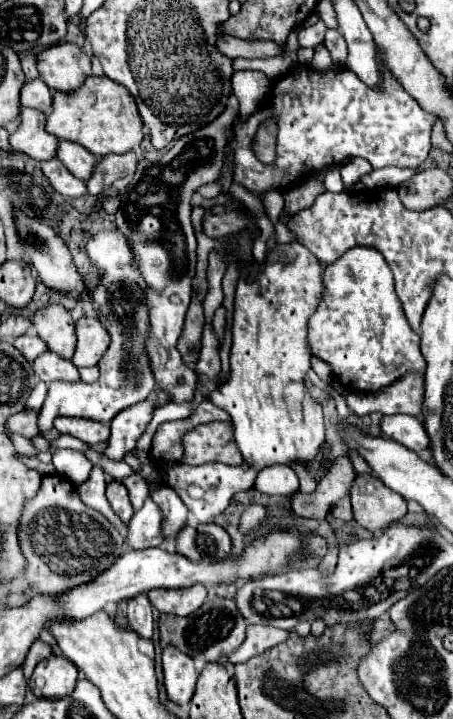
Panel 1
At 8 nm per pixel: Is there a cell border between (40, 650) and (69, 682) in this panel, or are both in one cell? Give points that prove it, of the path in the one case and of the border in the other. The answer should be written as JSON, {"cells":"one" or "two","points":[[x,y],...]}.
{"cells":"two","points":[[28,680],[32,677],[34,668],[42,660],[45,660],[46,658],[49,658],[53,655]]}

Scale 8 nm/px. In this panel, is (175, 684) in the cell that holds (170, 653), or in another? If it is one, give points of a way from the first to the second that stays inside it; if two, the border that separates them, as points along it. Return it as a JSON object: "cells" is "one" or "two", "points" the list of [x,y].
{"cells":"one","points":[[170,668]]}

